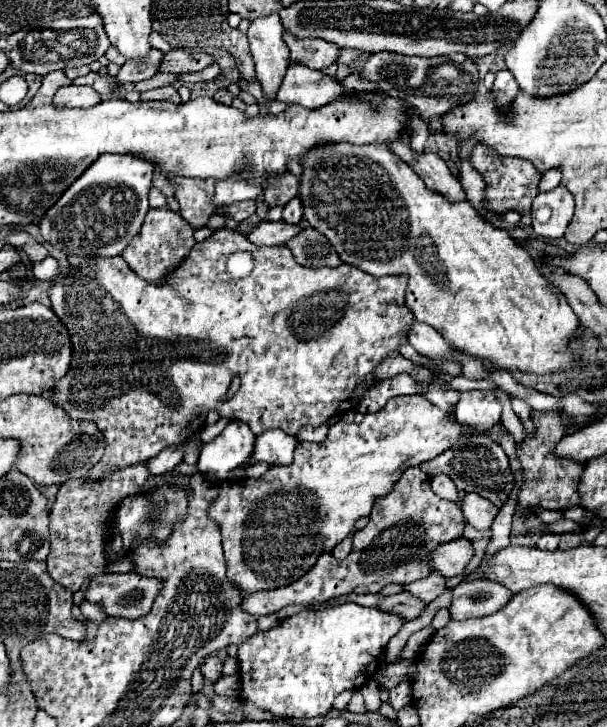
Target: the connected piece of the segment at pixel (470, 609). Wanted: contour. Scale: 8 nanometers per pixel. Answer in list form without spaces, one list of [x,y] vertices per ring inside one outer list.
[[[486,579],[464,581],[452,591],[452,603],[448,607],[450,619],[462,621],[470,617],[496,613],[502,605],[510,601],[510,597],[512,593],[504,589],[504,585],[498,585]]]

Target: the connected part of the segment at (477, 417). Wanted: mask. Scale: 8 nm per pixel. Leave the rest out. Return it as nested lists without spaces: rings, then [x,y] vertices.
[[[464,391],[454,415],[460,423],[490,429],[500,421],[502,405],[492,391]]]

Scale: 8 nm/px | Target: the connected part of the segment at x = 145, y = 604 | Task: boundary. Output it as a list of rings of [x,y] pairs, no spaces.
[[[136,573],[98,575],[86,589],[86,599],[110,617],[138,619],[146,615],[162,589],[162,581]]]

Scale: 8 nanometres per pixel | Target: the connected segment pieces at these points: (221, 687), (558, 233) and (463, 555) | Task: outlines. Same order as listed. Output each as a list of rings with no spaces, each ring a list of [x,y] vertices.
[[[239,675],[222,676],[213,684],[213,688],[218,695],[238,698],[241,694],[240,677]]]
[[[556,187],[550,193],[538,193],[532,207],[532,227],[536,235],[550,239],[562,237],[574,215],[574,199],[562,187]]]
[[[464,537],[448,541],[434,549],[430,557],[430,571],[440,573],[442,577],[454,577],[464,571],[464,567],[470,563],[474,551],[472,543]]]

